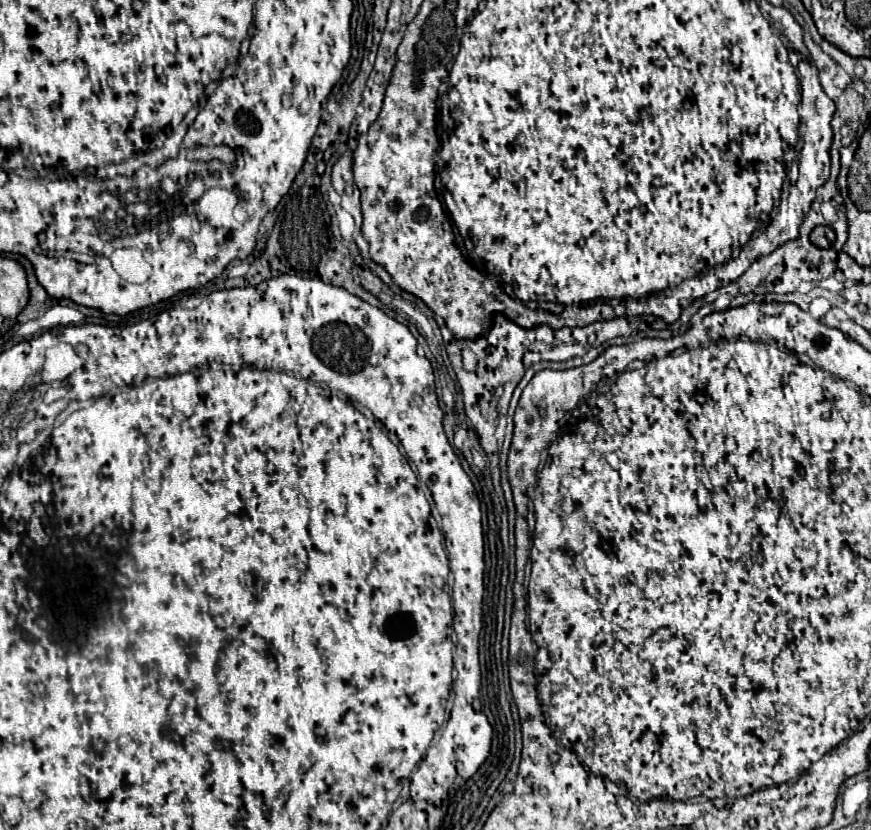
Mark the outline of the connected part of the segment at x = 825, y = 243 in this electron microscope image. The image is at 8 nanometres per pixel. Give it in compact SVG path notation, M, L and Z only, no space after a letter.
M820 225L810 233L810 241L812 241L812 245L816 245L820 249L828 249L836 241L836 235L828 225Z

